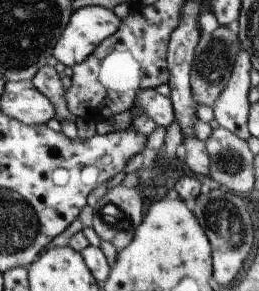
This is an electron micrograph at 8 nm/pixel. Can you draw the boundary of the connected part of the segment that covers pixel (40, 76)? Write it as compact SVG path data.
M44 65L32 77L31 85L44 97L50 99L52 107L54 107L54 117L57 122L60 121L75 121L74 115L68 113L66 103L64 103L65 90L62 88L60 78L54 70L54 67Z

